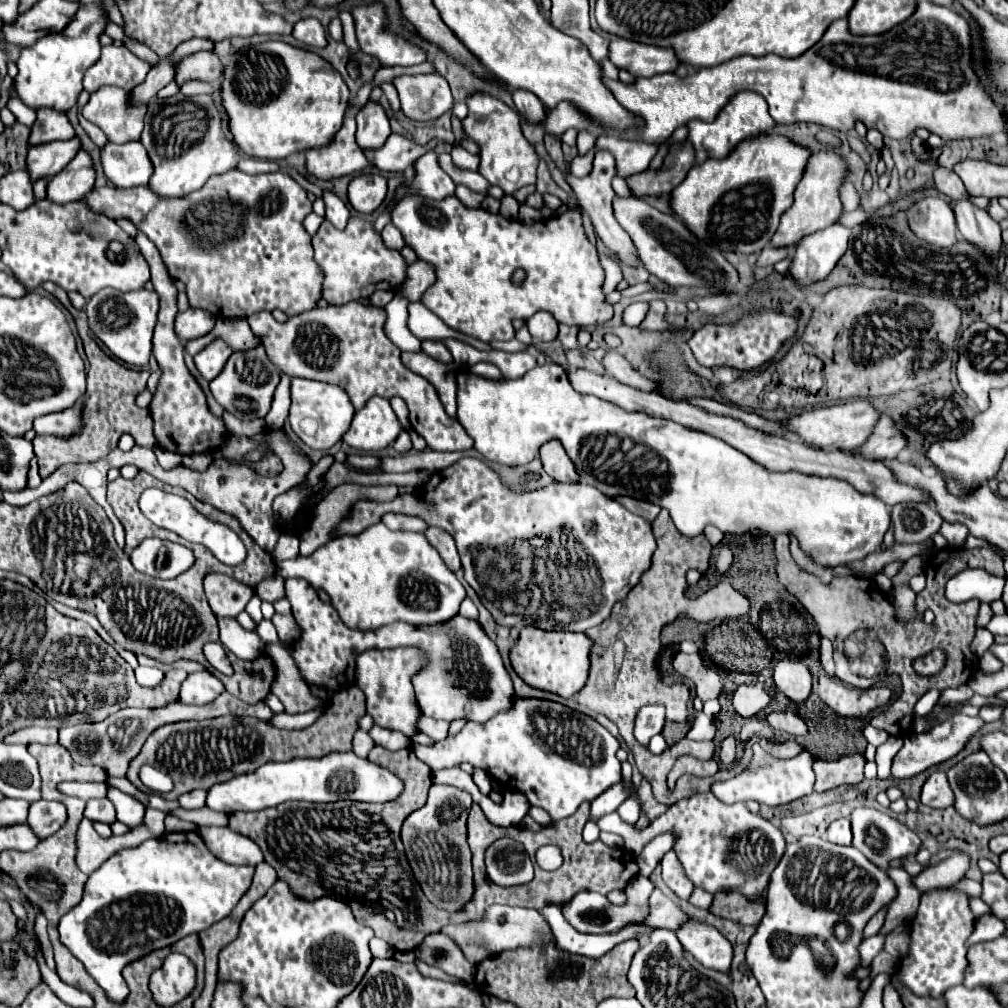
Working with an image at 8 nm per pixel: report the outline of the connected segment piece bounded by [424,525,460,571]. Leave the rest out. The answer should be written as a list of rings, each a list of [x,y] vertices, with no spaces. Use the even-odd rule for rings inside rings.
[[[428,527],[424,531],[424,537],[428,539],[428,543],[440,553],[440,557],[444,559],[444,563],[448,565],[450,571],[458,571],[460,569],[460,557],[458,557],[458,549],[456,549],[456,543],[452,539],[450,533],[446,533],[444,529],[440,527]]]

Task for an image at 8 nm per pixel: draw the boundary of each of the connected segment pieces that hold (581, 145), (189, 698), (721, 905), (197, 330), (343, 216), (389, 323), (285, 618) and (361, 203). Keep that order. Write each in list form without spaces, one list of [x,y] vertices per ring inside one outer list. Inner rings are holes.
[[[580,131],[578,133],[578,155],[586,155],[594,147],[596,147],[596,135],[592,135],[588,131]]]
[[[198,671],[188,675],[188,679],[182,683],[180,703],[206,705],[206,703],[212,703],[222,691],[224,691],[224,685],[212,673]]]
[[[718,893],[714,895],[714,903],[710,909],[714,915],[744,923],[744,925],[756,925],[760,923],[764,915],[764,897],[758,899],[758,903],[750,903],[748,899],[742,899],[738,893]]]
[[[188,309],[184,313],[176,315],[176,335],[182,341],[190,341],[190,339],[198,339],[204,337],[212,327],[214,327],[214,315],[210,315],[208,311],[202,309]]]
[[[324,193],[324,203],[326,203],[326,219],[336,227],[336,229],[344,229],[348,225],[350,213],[346,209],[346,205],[340,201],[340,197],[336,197],[334,193]]]
[[[394,295],[394,299],[384,307],[386,311],[386,323],[384,323],[384,331],[386,335],[392,339],[392,342],[398,347],[404,347],[404,351],[422,351],[422,345],[416,337],[408,336],[408,301],[400,299],[398,295]]]
[[[275,613],[271,621],[276,628],[278,635],[280,635],[280,640],[284,641],[284,643],[294,641],[294,639],[298,637],[298,625],[294,623],[294,617],[292,617],[292,614],[281,615]]]
[[[358,175],[348,185],[348,201],[354,211],[370,215],[386,197],[386,179],[382,175]]]

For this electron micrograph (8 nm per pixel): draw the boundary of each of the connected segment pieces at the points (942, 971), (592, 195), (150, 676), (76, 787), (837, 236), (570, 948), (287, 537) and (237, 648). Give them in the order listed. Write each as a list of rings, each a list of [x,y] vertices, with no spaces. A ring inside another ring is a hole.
[[[954,885],[946,889],[928,889],[920,897],[918,911],[910,921],[910,947],[900,961],[894,979],[898,985],[918,997],[942,997],[950,987],[962,985],[968,959],[966,941],[974,933],[976,917],[970,911],[970,899]]]
[[[600,149],[600,151],[596,151],[596,165],[594,165],[594,169],[592,169],[592,173],[588,177],[578,179],[574,175],[566,175],[566,181],[572,187],[580,207],[592,219],[594,231],[596,231],[598,239],[604,243],[604,247],[610,251],[610,255],[614,255],[618,261],[622,261],[628,267],[636,267],[636,265],[640,265],[640,259],[636,255],[636,247],[634,247],[630,235],[618,225],[618,221],[614,217],[614,209],[612,209],[612,201],[614,201],[616,193],[614,193],[610,183],[612,183],[614,175],[616,175],[616,171],[614,171],[614,155],[610,151],[606,151],[606,149]]]
[[[138,667],[136,681],[144,687],[158,687],[164,681],[164,673],[156,667]]]
[[[60,783],[58,791],[68,795],[68,797],[78,797],[78,799],[96,799],[106,795],[106,783]]]
[[[834,223],[824,231],[816,231],[806,235],[796,245],[796,255],[790,273],[802,285],[824,279],[838,259],[844,255],[850,239],[850,229]]]
[[[548,903],[542,909],[544,919],[548,921],[548,925],[552,927],[552,933],[556,937],[556,945],[558,949],[566,951],[566,953],[574,953],[574,955],[586,955],[586,957],[602,957],[604,953],[608,953],[612,947],[616,947],[618,943],[634,938],[637,934],[650,935],[655,927],[646,927],[641,925],[628,926],[620,930],[620,933],[606,934],[588,934],[578,933],[574,931],[574,927],[570,927],[562,913],[560,907],[554,903]]]
[[[282,533],[278,547],[274,549],[274,559],[284,561],[284,559],[294,559],[298,555],[298,537],[290,533]]]
[[[218,619],[220,623],[220,643],[230,649],[238,659],[252,661],[264,653],[264,643],[256,631],[244,631],[236,619]]]

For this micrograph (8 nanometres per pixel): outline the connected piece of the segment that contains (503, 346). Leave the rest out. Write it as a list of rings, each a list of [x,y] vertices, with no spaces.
[[[516,338],[510,340],[510,341],[491,341],[489,345],[496,350],[502,350],[505,352],[518,352],[518,351],[524,351],[528,349],[528,345],[521,343]]]

